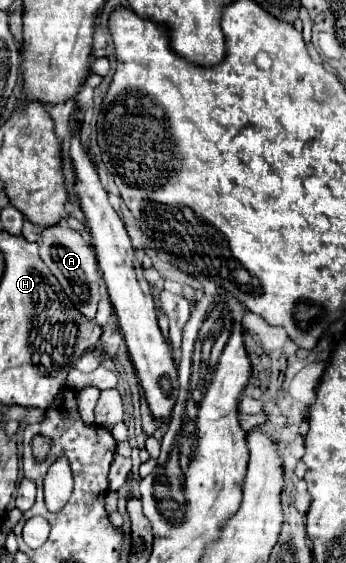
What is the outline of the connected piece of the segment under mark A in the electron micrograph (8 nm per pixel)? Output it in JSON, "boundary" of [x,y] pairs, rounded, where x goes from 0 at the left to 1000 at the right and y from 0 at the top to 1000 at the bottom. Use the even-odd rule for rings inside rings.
{"boundary":[[[69,391],[64,419],[81,430],[104,430],[116,437],[116,458],[145,476],[156,494],[173,501],[179,519],[202,529],[214,547],[249,561],[254,568],[272,568],[277,544],[289,536],[289,487],[277,472],[277,455],[260,437],[249,437],[249,426],[220,409],[197,405],[191,398],[162,398],[145,405],[116,405],[81,391]]]}

